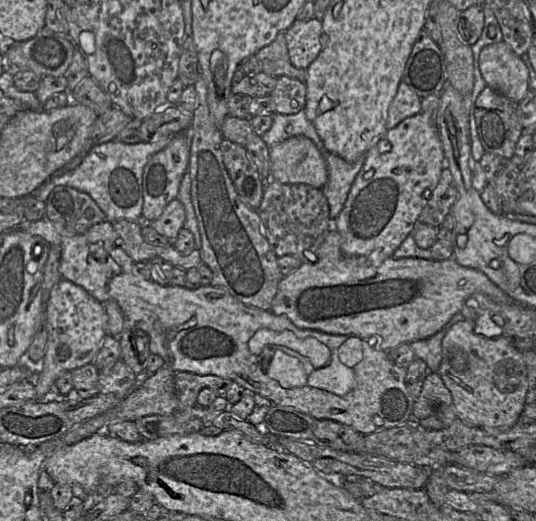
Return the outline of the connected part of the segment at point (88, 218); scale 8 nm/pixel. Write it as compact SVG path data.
M56 186L46 200L46 214L62 235L71 237L84 234L90 227L104 222L106 216L97 203L87 194L68 186Z

